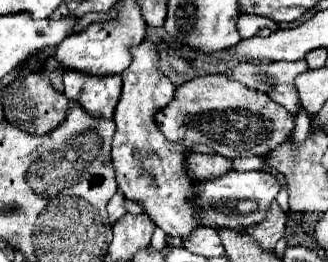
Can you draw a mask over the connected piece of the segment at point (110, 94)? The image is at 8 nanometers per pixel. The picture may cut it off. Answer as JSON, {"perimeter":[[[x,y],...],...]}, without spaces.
{"perimeter":[[[63,69],[65,95],[71,101],[81,103],[89,115],[113,117],[115,105],[121,95],[121,75],[97,77],[97,75],[79,75],[73,69]]]}

